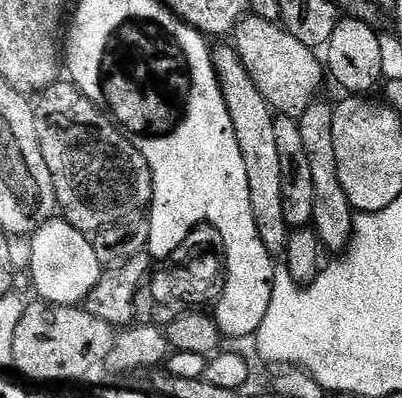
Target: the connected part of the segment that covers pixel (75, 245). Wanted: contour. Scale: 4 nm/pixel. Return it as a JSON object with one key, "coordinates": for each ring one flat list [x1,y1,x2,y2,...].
{"coordinates":[[52,219,32,234,28,244,30,244,30,277,34,280,35,291,42,296,39,298,51,305,81,306,104,272,102,264,96,259,93,240,87,234,76,231,76,227,69,225,65,219]]}

